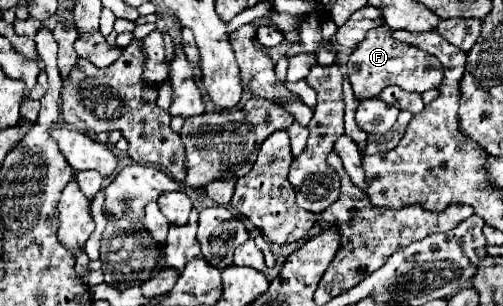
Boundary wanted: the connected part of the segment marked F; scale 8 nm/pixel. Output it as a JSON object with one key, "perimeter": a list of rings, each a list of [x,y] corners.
{"perimeter":[[[381,24],[379,28],[367,32],[365,40],[353,50],[347,62],[347,78],[351,82],[353,94],[357,100],[367,100],[379,96],[379,92],[391,84],[407,90],[407,92],[425,92],[437,88],[443,80],[443,70],[435,56],[407,44],[399,42],[391,36],[391,28]]]}

